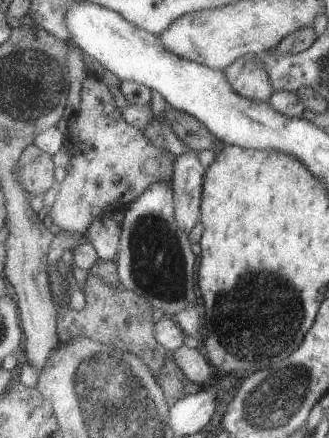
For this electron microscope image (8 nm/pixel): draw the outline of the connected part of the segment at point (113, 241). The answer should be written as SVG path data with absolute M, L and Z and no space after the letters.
M106 216L94 221L86 236L97 247L102 260L112 261L121 253L123 233L123 226Z

